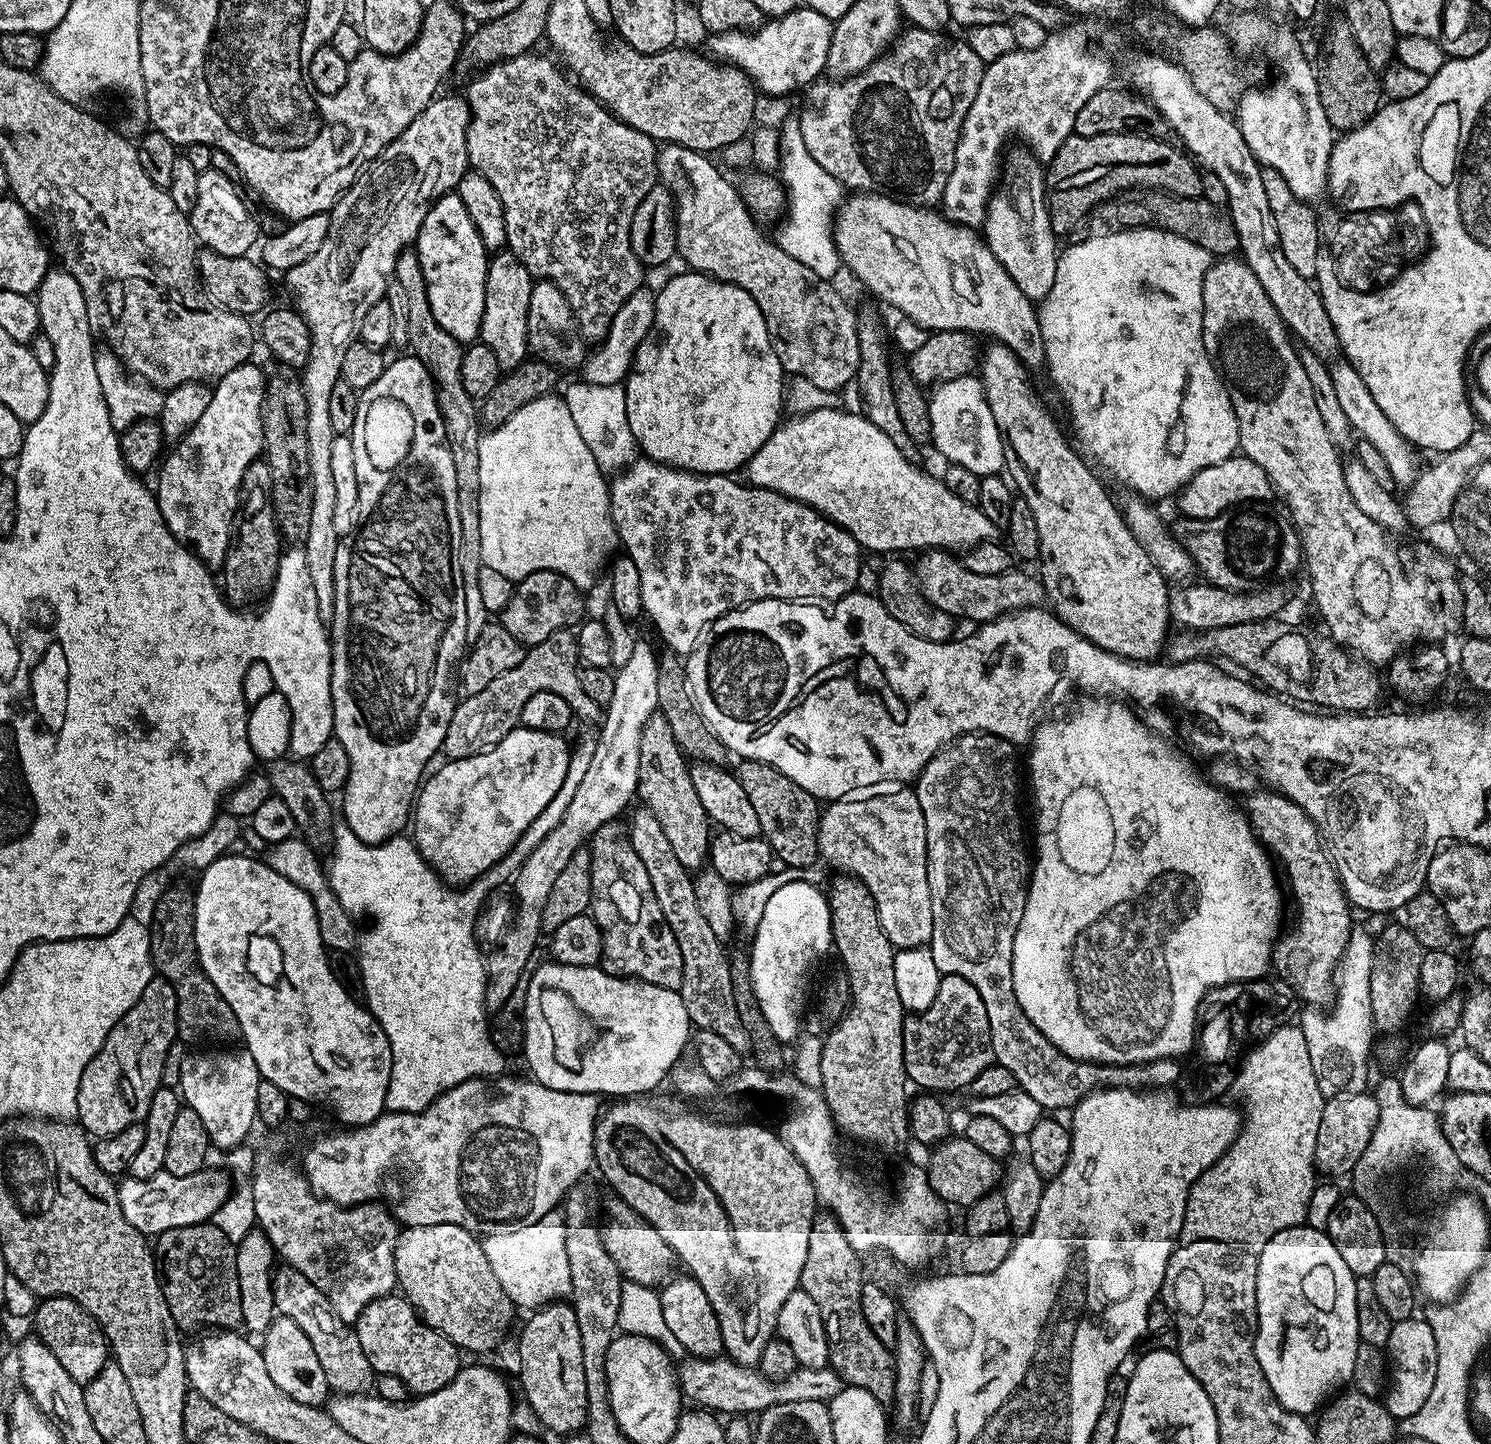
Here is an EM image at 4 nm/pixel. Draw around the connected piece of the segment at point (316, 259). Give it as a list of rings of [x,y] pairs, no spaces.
[[[437,95],[380,152],[379,156],[367,165],[350,185],[344,195],[333,206],[328,221],[328,233],[318,246],[318,250],[306,262],[294,266],[286,273],[288,288],[292,291],[295,307],[312,334],[310,358],[302,370],[302,387],[306,398],[306,442],[310,449],[310,482],[314,486],[314,510],[310,514],[310,534],[306,534],[303,542],[306,554],[306,567],[310,573],[310,582],[314,585],[314,596],[318,598],[320,617],[326,622],[331,621],[334,614],[334,558],[338,558],[340,535],[334,530],[334,477],[330,470],[330,446],[334,446],[337,436],[334,426],[330,423],[330,390],[342,379],[342,358],[346,358],[346,350],[357,343],[360,323],[366,318],[366,310],[379,300],[385,299],[388,281],[393,279],[398,258],[405,250],[416,243],[426,214],[432,209],[434,201],[455,193],[460,186],[460,179],[470,170],[468,151],[466,150],[466,130],[468,129],[467,99],[460,96]]]

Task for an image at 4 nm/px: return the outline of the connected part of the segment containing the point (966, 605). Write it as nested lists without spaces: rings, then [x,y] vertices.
[[[928,550],[921,556],[924,557],[914,564],[914,571],[917,580],[920,581],[920,588],[924,591],[924,597],[950,617],[965,616],[968,620],[976,620],[975,622],[987,622],[997,620],[998,617],[1004,616],[1008,612],[1016,612],[1020,608],[1039,608],[1045,603],[1044,585],[1035,575],[1027,576],[1026,573],[1019,572],[1019,570],[997,576],[974,574],[974,570],[966,570],[963,559],[956,557],[955,560],[952,557],[955,555],[948,550]]]

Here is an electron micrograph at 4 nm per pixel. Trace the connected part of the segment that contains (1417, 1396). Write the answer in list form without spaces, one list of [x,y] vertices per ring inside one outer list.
[[[1427,1319],[1395,1321],[1390,1330],[1386,1356],[1390,1361],[1390,1379],[1382,1403],[1393,1420],[1399,1422],[1418,1414],[1418,1410],[1426,1406],[1426,1398],[1430,1398],[1430,1390],[1434,1390],[1434,1378],[1438,1378],[1438,1342],[1434,1342],[1434,1330]]]

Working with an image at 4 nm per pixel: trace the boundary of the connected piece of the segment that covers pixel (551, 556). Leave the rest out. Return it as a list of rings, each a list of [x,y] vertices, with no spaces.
[[[549,394],[530,402],[530,406],[522,406],[518,414],[510,414],[506,422],[481,435],[478,478],[478,526],[482,530],[480,562],[490,566],[490,570],[495,570],[497,574],[515,582],[526,578],[526,574],[549,568],[570,578],[574,586],[588,590],[595,582],[604,559],[606,564],[617,551],[618,537],[608,497],[609,481],[598,462],[594,462],[590,446],[586,446],[586,441],[582,439],[570,414],[570,406],[566,406],[559,395]]]

